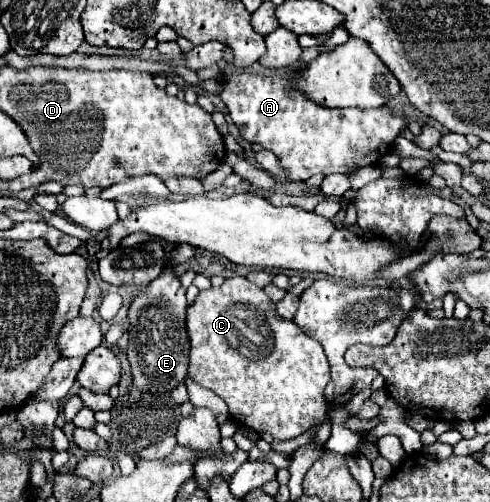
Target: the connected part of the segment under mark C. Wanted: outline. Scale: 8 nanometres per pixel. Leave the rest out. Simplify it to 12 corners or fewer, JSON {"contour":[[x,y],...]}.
{"contour":[[245,277],[187,307],[191,381],[275,441],[327,415],[321,343]]}

